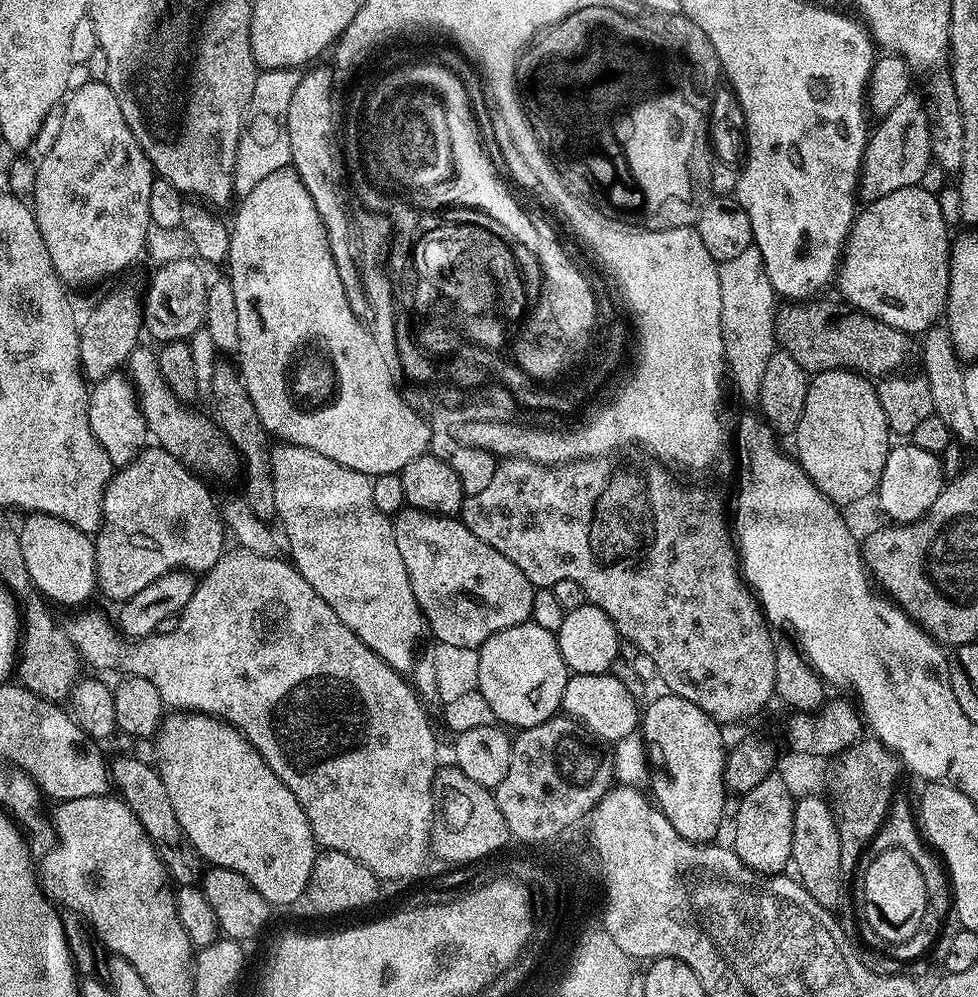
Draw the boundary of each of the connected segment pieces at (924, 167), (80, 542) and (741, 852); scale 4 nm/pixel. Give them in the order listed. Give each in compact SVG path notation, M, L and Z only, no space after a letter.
M916 90L906 93L880 121L877 128L875 125L871 129L861 169L860 192L868 202L894 194L894 190L920 184L928 172L928 164L933 163L930 112L924 109L924 100Z
M33 512L23 519L24 525L18 528L20 545L33 588L53 605L86 603L98 588L93 537L70 526L70 522L62 522L62 518L54 518L50 514Z
M769 774L766 778L762 778L762 782L758 782L758 786L754 786L754 790L739 797L738 803L740 805L736 808L736 829L733 830L730 841L738 858L742 858L744 864L761 874L783 873L789 867L792 858L792 831L796 809L796 800L786 788L786 783L782 782L782 778L777 774Z

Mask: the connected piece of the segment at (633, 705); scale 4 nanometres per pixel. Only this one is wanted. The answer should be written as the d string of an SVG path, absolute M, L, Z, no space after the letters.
M578 672L569 675L562 708L571 719L580 725L585 733L591 734L597 741L615 742L631 736L637 731L642 720L638 701L631 696L630 691L626 690L618 678L603 672L598 674Z

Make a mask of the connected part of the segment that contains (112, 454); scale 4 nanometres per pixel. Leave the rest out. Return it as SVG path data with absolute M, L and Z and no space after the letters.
M113 374L104 380L95 381L87 397L90 430L94 438L100 443L102 450L106 450L113 466L131 464L137 454L144 451L150 440L144 415L140 413L135 389L123 375Z

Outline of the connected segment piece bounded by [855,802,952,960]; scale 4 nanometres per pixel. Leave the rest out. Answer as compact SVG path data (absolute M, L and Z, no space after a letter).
M899 802L891 805L891 811L885 818L884 824L878 829L876 836L867 845L863 854L859 856L855 871L860 874L864 873L879 855L894 849L906 850L906 854L910 854L910 858L914 858L914 862L922 874L922 882L926 882L928 905L926 914L922 914L922 922L918 926L918 930L914 930L914 934L910 934L910 938L906 938L902 943L891 945L890 952L896 960L920 960L924 955L928 956L933 951L940 937L944 918L952 910L952 886L948 883L948 873L939 855L926 843L913 809L911 812L906 805L899 804Z

